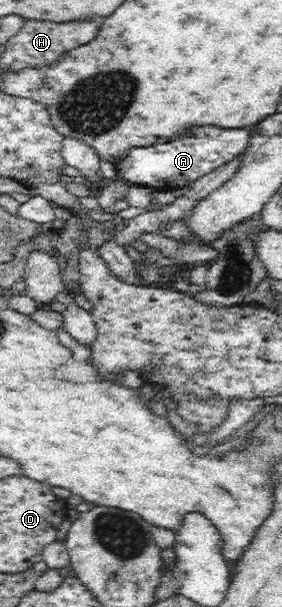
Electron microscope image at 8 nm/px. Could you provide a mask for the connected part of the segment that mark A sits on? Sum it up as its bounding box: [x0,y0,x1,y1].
[116,125,251,191]

